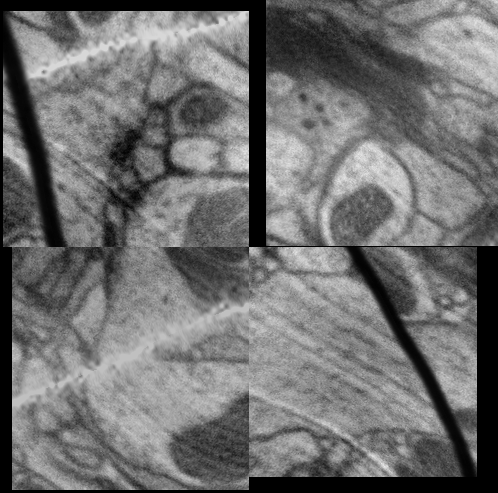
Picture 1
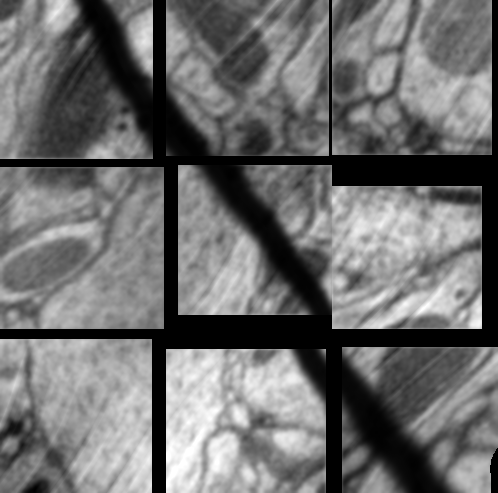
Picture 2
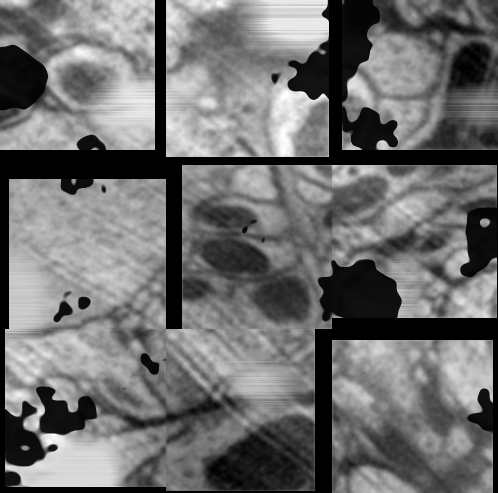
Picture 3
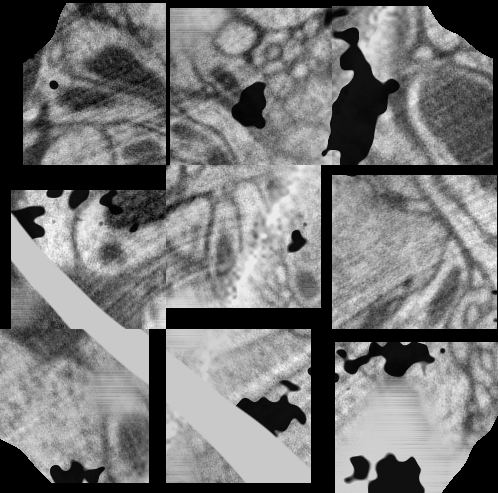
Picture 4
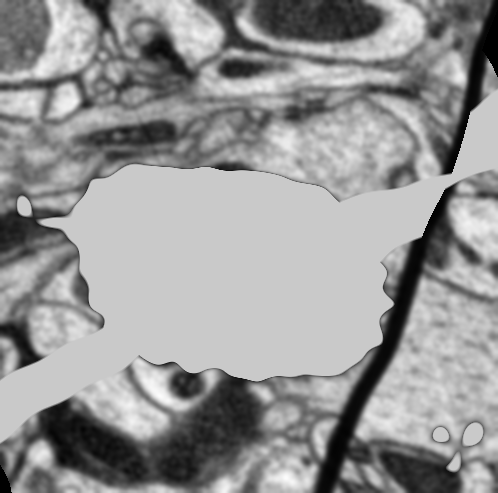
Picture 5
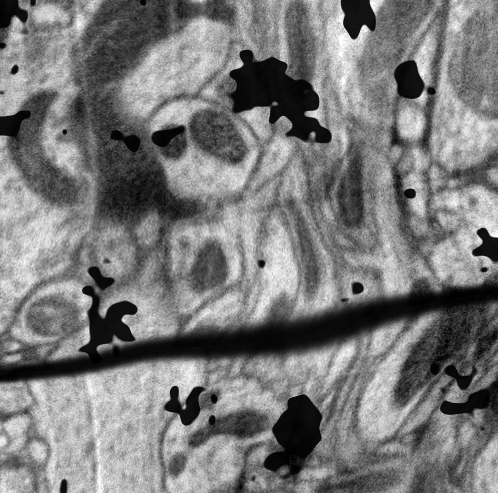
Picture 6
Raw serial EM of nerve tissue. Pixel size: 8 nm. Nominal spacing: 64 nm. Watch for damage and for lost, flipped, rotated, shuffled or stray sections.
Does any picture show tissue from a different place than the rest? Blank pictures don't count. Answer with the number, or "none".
none

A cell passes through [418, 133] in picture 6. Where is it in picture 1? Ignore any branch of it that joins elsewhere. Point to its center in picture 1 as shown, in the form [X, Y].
[199, 156]

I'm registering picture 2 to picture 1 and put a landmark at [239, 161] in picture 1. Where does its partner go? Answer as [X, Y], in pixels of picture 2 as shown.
[398, 25]

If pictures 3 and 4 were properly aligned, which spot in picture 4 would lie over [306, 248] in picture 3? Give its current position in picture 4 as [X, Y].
[242, 173]

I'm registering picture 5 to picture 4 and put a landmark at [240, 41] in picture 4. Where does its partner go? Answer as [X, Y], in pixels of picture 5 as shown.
[66, 102]

